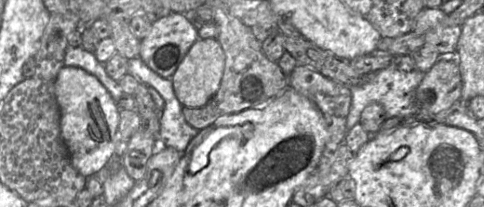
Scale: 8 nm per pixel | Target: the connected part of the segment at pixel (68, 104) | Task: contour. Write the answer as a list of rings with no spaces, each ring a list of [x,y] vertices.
[[[62,67],[56,77],[54,90],[60,110],[61,137],[71,163],[81,175],[90,177],[106,167],[115,154],[120,109],[100,81],[78,67]]]

